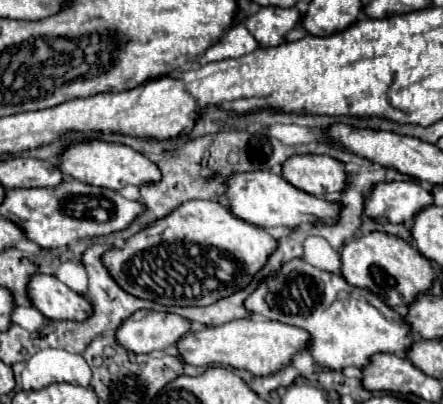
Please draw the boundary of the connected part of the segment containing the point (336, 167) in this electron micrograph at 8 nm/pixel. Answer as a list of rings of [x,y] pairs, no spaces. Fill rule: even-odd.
[[[294,155],[284,163],[284,177],[294,187],[328,201],[338,199],[348,185],[344,163],[328,155]]]

